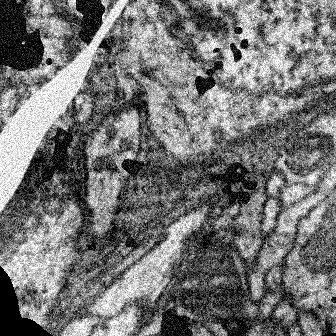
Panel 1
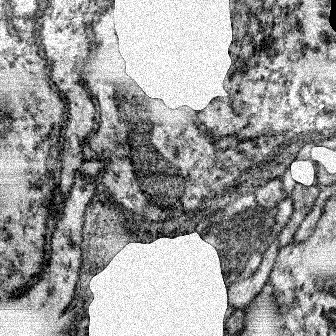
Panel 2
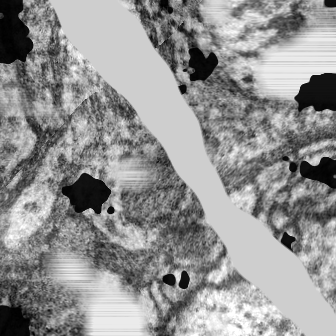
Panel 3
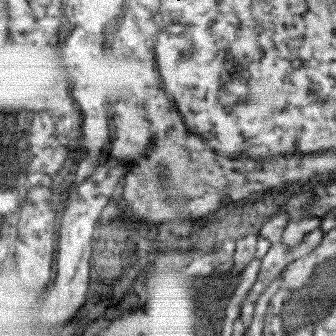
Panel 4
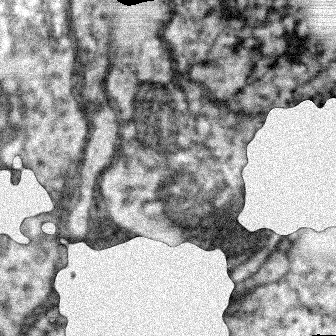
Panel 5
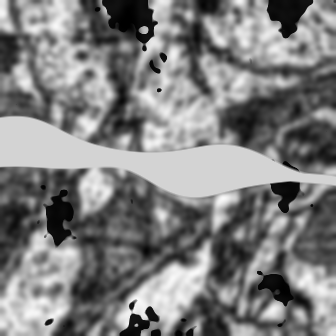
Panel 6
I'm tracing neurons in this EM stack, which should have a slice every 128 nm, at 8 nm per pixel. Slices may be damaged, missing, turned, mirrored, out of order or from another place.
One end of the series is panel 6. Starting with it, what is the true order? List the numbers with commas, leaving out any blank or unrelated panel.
6, 1, 4, 2, 5, 3

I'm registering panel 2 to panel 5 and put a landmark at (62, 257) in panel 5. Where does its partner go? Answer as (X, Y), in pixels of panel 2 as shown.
(41, 243)

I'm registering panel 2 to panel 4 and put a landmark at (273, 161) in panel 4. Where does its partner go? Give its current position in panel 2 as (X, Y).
(251, 136)

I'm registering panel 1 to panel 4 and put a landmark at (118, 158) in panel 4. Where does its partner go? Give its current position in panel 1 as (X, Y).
(125, 114)

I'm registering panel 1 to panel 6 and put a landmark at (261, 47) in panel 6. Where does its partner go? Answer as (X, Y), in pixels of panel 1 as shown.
(265, 61)

